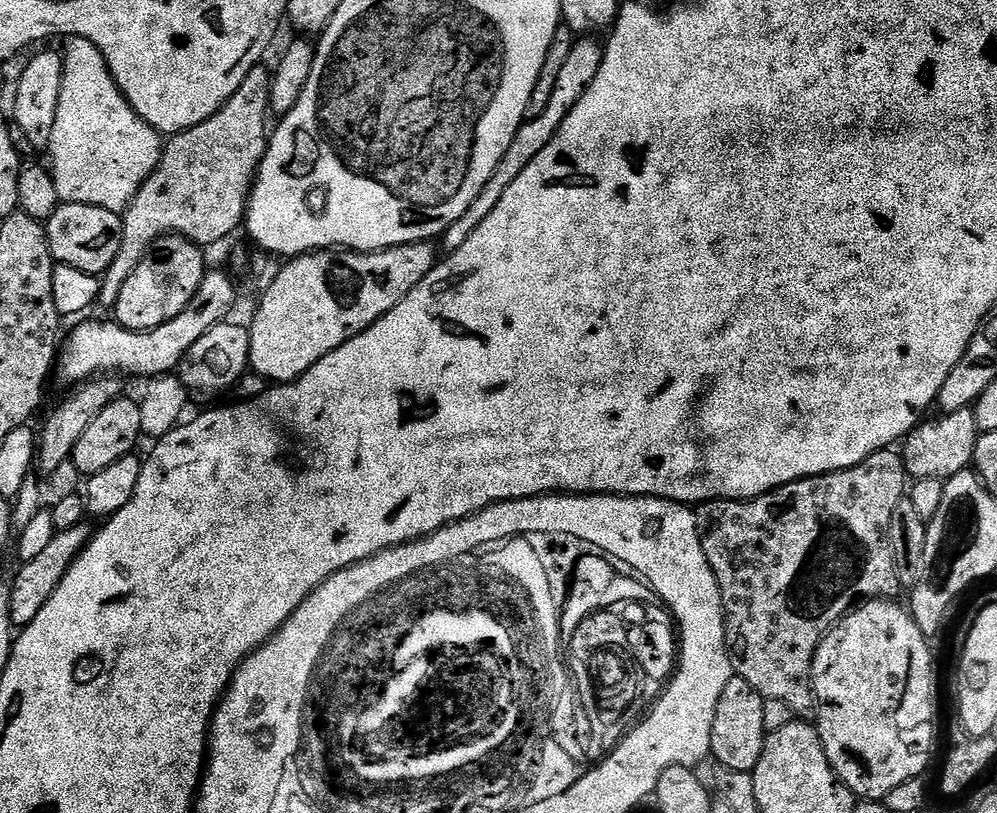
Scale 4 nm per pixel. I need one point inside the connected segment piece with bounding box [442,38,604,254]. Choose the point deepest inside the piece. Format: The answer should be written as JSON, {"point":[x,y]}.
{"point":[581,67]}

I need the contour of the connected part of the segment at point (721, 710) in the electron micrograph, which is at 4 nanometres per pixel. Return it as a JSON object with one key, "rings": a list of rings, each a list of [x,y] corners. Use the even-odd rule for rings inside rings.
{"rings":[[[733,675],[732,680],[726,682],[726,690],[722,690],[722,698],[718,698],[718,706],[714,710],[712,751],[710,753],[711,759],[713,761],[716,759],[721,764],[719,766],[721,769],[730,772],[751,773],[758,766],[758,758],[762,758],[762,750],[766,739],[762,715],[764,702],[765,699],[758,694],[758,690],[754,690],[754,686],[750,686],[750,682],[746,682],[741,676]]]}

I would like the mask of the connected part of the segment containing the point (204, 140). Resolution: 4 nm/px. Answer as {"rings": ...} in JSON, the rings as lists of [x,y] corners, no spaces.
{"rings":[[[263,63],[256,64],[254,70],[246,74],[242,86],[238,86],[235,94],[210,118],[198,126],[187,128],[185,132],[176,133],[163,145],[158,166],[122,213],[122,246],[118,250],[118,258],[114,258],[107,272],[103,273],[100,285],[99,303],[105,304],[108,310],[115,309],[118,294],[122,294],[122,286],[126,286],[126,278],[134,274],[138,262],[152,249],[154,241],[161,240],[163,236],[185,236],[193,244],[207,246],[226,239],[239,224],[241,227],[245,223],[248,197],[252,194],[256,172],[260,169],[270,139],[268,99],[272,73],[264,67]]]}

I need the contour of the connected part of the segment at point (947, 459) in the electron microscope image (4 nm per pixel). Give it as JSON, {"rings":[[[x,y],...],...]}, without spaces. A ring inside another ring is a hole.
{"rings":[[[971,407],[959,408],[937,417],[937,420],[925,419],[917,424],[902,441],[904,471],[913,481],[926,478],[946,481],[954,478],[954,474],[969,471],[973,467],[974,446],[981,434],[975,411]]]}

